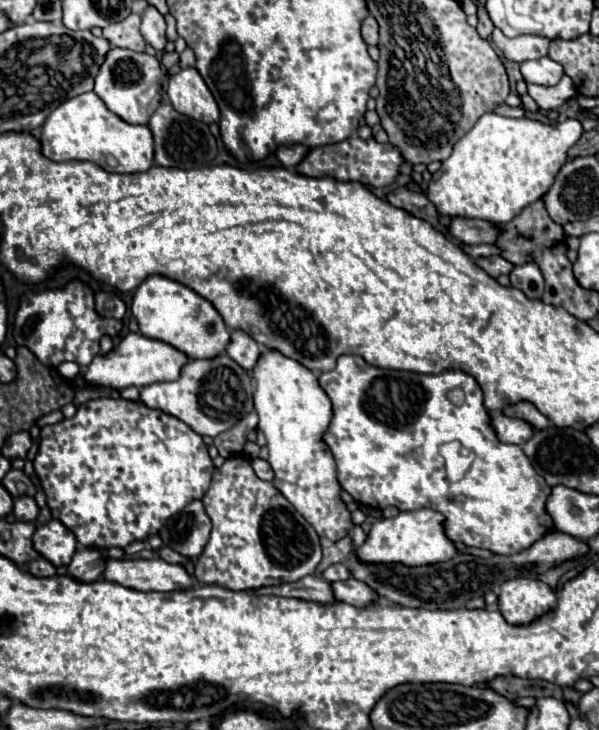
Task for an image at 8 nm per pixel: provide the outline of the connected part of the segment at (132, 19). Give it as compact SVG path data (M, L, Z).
M128 15L126 19L108 25L104 29L104 37L114 45L114 47L124 47L124 49L132 49L132 51L144 51L146 41L140 35L140 17L138 15Z

